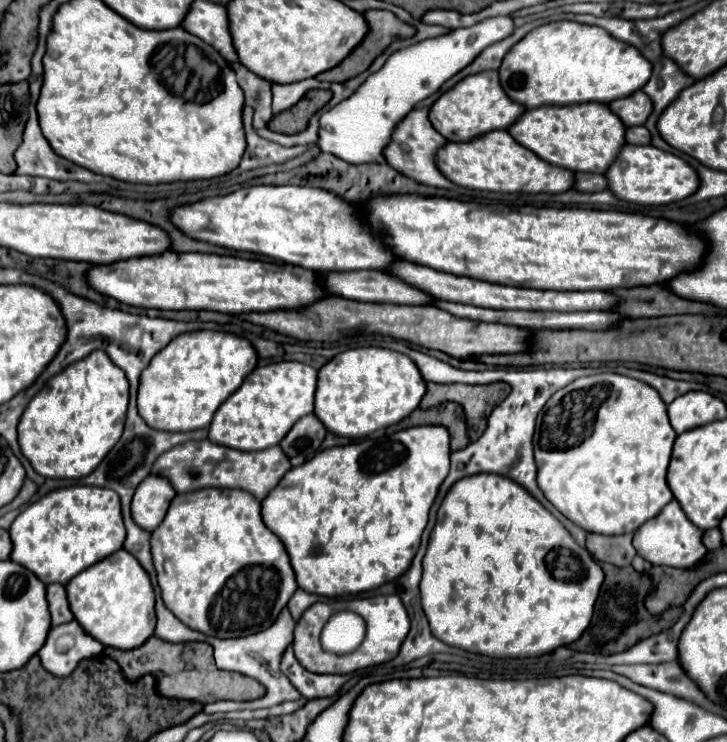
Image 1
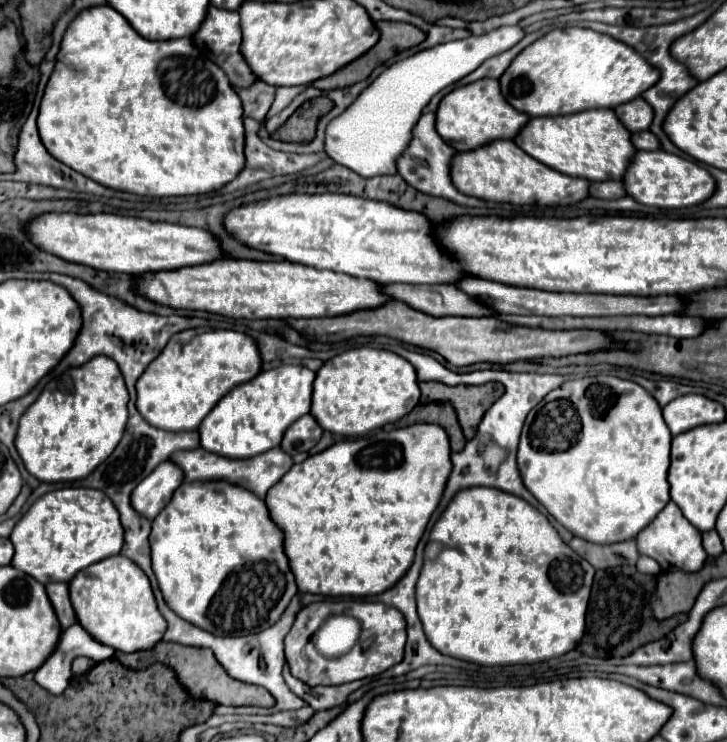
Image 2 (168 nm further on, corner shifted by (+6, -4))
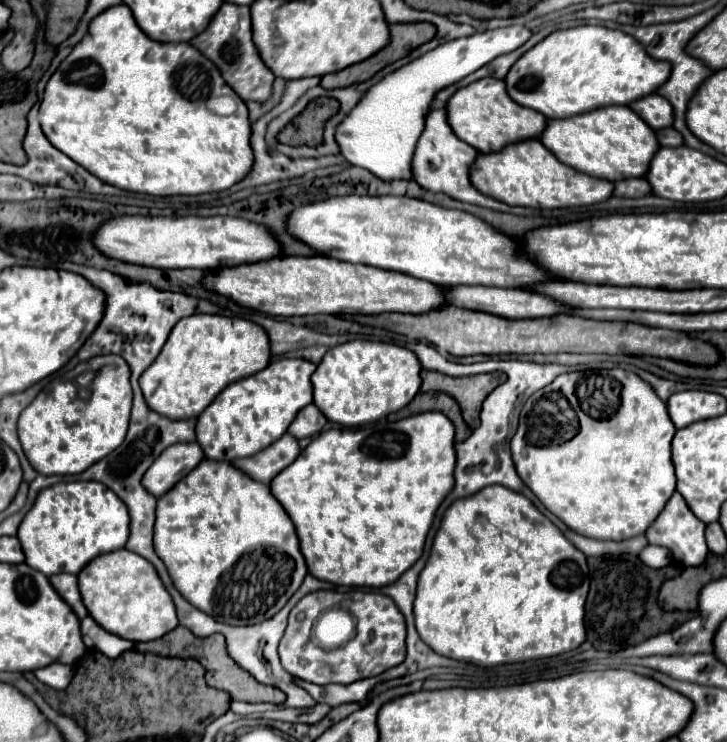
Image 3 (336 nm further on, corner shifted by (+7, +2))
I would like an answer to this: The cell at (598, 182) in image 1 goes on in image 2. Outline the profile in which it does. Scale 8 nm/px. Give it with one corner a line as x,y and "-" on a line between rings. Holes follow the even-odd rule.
596,181
590,185
590,197
596,199
618,199
624,197
622,181

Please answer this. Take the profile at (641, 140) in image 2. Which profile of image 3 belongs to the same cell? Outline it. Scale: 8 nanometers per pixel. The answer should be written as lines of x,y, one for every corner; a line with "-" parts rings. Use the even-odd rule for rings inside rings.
673,127
657,131
657,137
659,137
661,147
679,147
679,145
683,145
683,135
679,131
675,131

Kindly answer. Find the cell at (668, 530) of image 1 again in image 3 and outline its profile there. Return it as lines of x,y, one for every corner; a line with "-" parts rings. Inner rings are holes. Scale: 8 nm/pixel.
673,493
673,497
665,505
665,509
659,513
659,517
655,519
655,523
647,529
645,537
653,545
667,547
673,553
673,561
677,565
683,565
683,567
701,565
705,561
707,553
709,553
707,543
705,543
705,523
699,521
693,511
689,511
685,499
679,493

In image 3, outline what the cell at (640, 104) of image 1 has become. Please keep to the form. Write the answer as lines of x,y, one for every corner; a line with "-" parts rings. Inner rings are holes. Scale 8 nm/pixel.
649,95
629,105
641,119
645,119
653,129
665,129
673,125
673,107
661,95

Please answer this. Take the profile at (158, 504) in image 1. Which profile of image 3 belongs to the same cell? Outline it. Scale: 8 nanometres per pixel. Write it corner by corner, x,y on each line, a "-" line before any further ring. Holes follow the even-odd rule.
175,443
175,445
171,445
169,449
165,449
165,453
161,453
161,457
157,457
157,461
143,475
145,489
151,495
161,497
181,477
185,477
185,473
195,469
195,465
203,457
205,455
197,443

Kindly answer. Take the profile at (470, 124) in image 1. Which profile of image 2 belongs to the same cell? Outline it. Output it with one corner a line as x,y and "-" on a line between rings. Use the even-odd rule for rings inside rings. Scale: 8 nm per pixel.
480,79
450,91
436,111
436,131
456,151
470,151
496,139
514,139
514,135
526,125
530,117
514,111
500,93
496,79

